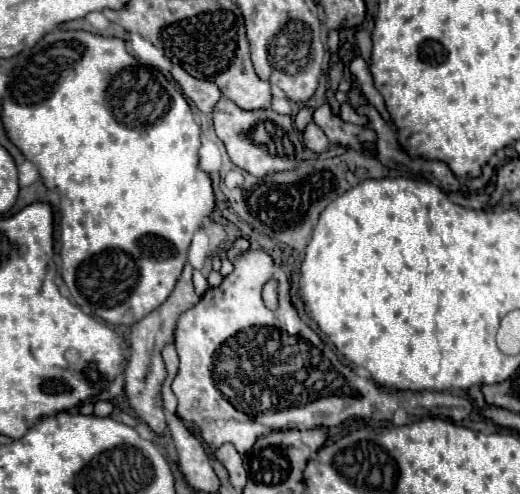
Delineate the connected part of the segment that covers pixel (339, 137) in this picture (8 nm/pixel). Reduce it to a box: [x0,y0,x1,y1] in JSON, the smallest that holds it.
[314,102,376,150]

